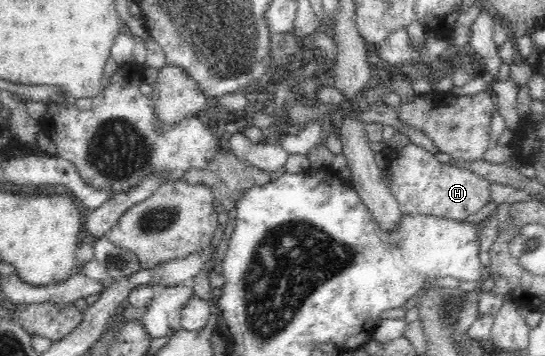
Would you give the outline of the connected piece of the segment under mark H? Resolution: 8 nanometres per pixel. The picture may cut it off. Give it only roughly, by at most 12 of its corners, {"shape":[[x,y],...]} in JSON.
{"shape":[[412,142],[384,154],[405,216],[463,222],[488,179]]}

